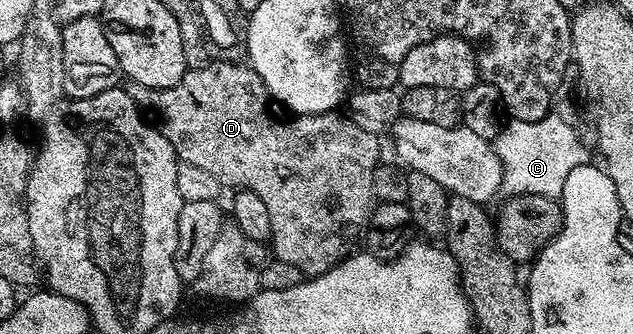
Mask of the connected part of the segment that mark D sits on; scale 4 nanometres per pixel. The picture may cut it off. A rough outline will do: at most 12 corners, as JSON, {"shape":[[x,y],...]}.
{"shape":[[251,65],[129,82],[181,163],[253,191],[301,276],[357,250],[381,140],[272,119]]}

